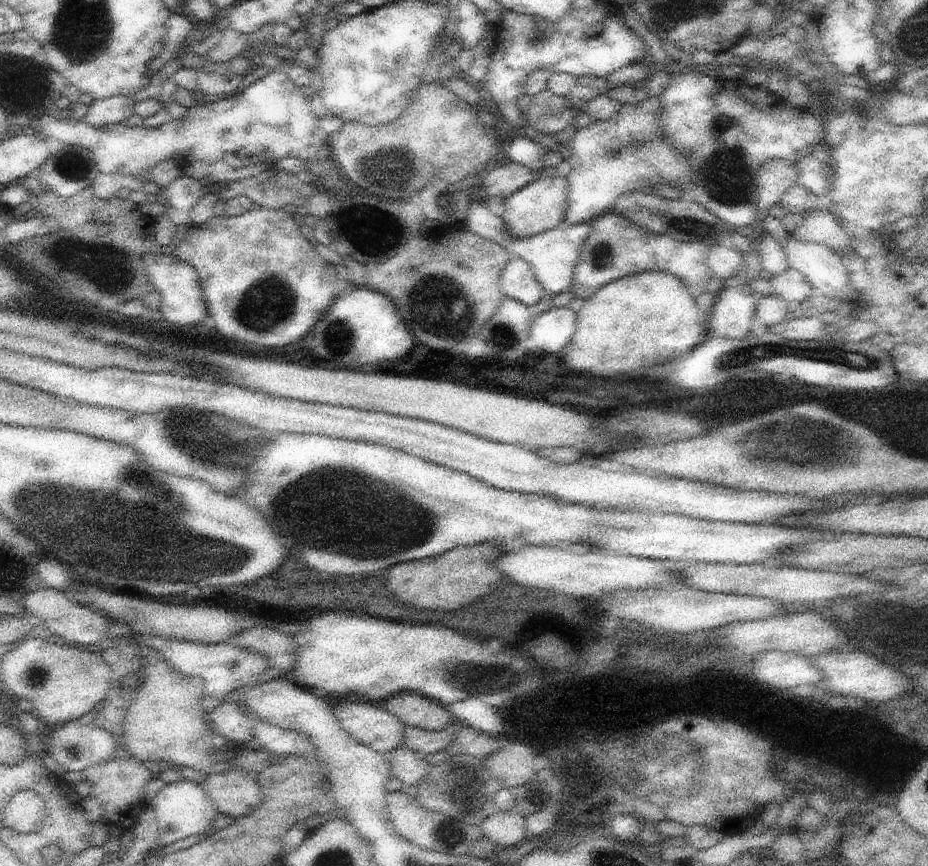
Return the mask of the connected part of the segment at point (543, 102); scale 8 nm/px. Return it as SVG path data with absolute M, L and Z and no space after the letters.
M543 90L533 96L523 122L541 134L557 134L559 130L571 126L577 114L581 114L581 110L575 110L569 98L561 98L551 90Z

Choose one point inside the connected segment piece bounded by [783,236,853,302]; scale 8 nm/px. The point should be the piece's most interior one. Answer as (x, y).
(822, 268)

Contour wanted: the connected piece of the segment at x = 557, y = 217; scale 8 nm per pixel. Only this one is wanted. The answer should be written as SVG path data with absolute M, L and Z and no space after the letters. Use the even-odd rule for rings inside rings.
M543 174L541 178L537 178L529 186L521 188L519 192L515 192L507 200L503 200L503 206L505 206L503 220L505 220L511 236L515 236L515 238L537 236L537 234L549 232L555 226L559 226L561 222L565 222L567 200L569 200L569 180L563 178L563 176L547 178Z

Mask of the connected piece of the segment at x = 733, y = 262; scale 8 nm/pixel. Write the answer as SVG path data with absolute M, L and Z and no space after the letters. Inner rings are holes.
M713 244L707 254L707 264L713 272L715 282L725 282L725 278L735 276L739 270L745 270L745 262L741 252L737 252L729 244Z

